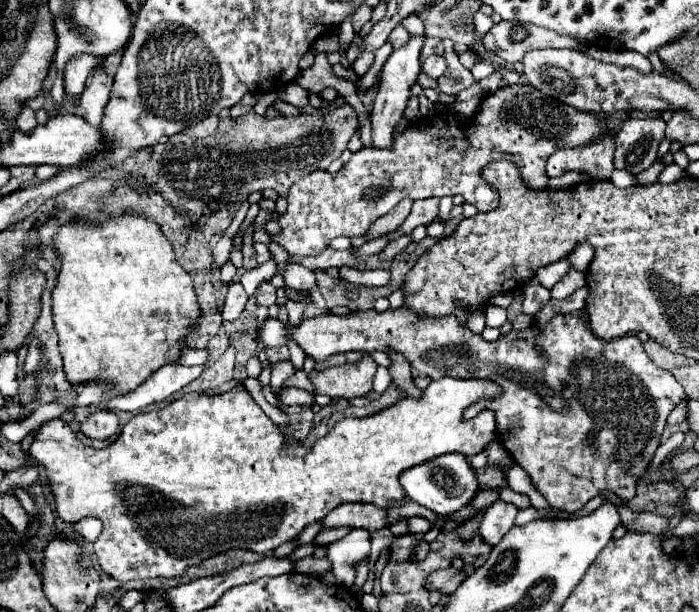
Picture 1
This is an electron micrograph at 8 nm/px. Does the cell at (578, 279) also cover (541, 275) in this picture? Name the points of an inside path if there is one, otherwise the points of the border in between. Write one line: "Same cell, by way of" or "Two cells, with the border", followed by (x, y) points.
Two cells, with the border (550, 290), (569, 272), (569, 269), (571, 268)

